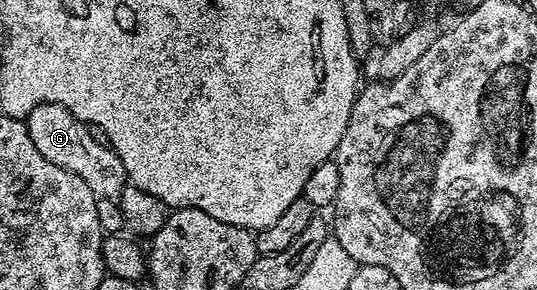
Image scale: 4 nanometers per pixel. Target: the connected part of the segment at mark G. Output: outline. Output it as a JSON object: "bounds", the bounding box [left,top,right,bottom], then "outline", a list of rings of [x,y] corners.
{"bounds":[25,104,129,199],"outline":[[[36,104],[32,112],[26,113],[25,123],[29,138],[33,138],[33,146],[37,146],[41,158],[45,158],[45,162],[53,162],[53,166],[61,166],[61,170],[69,170],[69,174],[77,174],[77,178],[81,178],[81,182],[85,182],[85,186],[89,186],[98,199],[116,199],[128,187],[129,177],[122,158],[116,154],[114,147],[95,142],[92,129],[84,121],[78,120],[74,112],[65,110],[59,104]]]}

